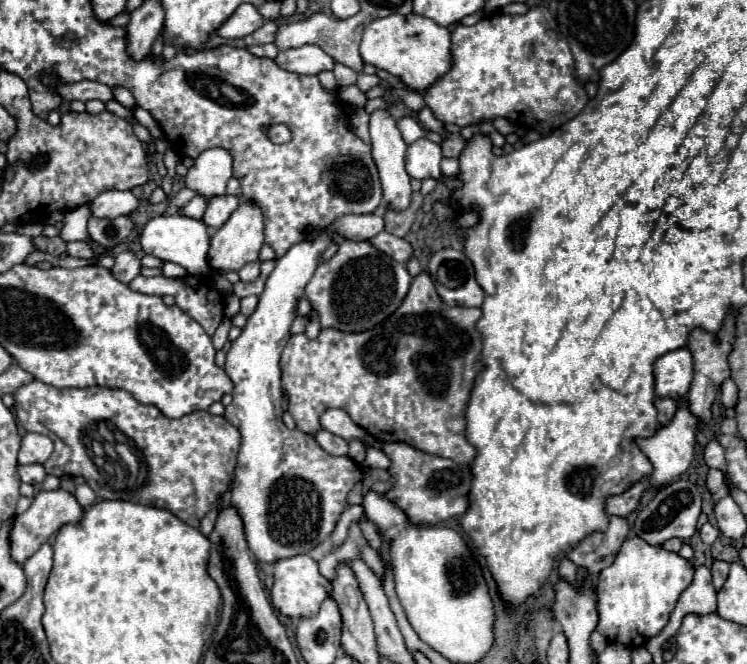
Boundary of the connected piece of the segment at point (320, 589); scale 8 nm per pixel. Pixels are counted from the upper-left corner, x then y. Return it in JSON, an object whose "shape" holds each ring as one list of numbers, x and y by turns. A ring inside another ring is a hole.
{"shape":[[299,554,299,556,291,556,291,558,273,562,273,578,275,582,271,588,271,602,281,614,289,618,315,616,319,612,321,602,331,594,331,582,327,582,319,574,317,562,307,554]]}

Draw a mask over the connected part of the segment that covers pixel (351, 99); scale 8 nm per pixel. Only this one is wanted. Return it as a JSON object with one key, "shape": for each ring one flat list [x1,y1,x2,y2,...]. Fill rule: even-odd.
{"shape":[[345,86,345,88,339,88,337,96,339,96,339,100,341,100,341,102,355,104,355,106,359,106,359,108,363,108,363,106,365,106,365,102,367,102,365,94,363,94,357,86]]}

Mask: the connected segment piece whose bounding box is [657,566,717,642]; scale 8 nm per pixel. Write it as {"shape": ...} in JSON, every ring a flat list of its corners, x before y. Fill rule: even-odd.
{"shape":[[699,566,695,570,693,582,683,590,683,596,679,596,677,606,669,618,669,624,665,630,657,636,661,642,669,640,681,626,683,616,695,612,695,614,711,614,717,610,717,592,711,584,711,572,707,566]]}

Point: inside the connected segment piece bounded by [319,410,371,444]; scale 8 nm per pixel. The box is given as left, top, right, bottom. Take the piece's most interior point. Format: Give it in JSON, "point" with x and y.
{"point":[337,422]}

